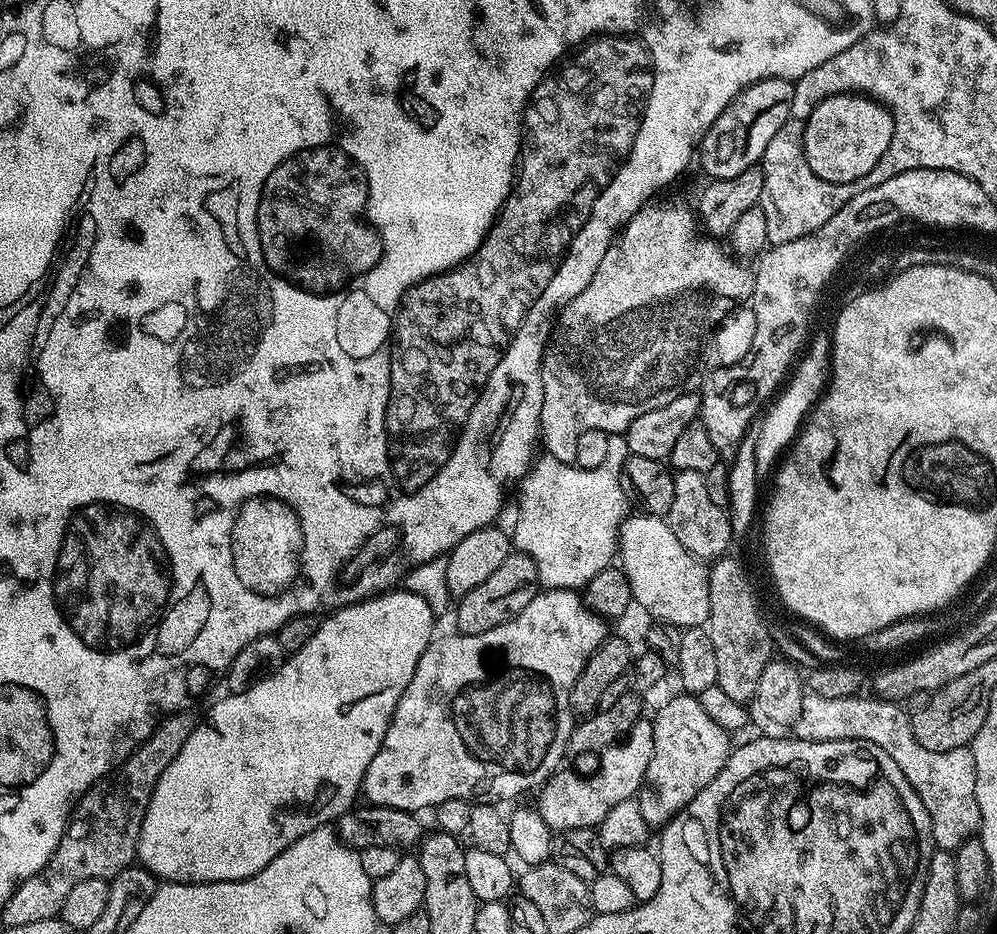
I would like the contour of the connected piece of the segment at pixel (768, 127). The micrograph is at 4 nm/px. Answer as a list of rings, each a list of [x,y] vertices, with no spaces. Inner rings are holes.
[[[760,80],[749,88],[742,89],[728,103],[726,110],[718,114],[714,126],[704,135],[698,149],[698,164],[709,172],[712,180],[734,178],[734,174],[742,174],[742,170],[754,168],[764,159],[766,146],[770,146],[770,138],[782,130],[782,126],[792,114],[794,102],[794,83],[790,80]]]

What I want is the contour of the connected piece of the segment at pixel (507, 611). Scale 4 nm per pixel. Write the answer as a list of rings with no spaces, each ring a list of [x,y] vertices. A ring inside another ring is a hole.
[[[513,551],[511,556],[486,578],[479,586],[474,586],[470,594],[459,597],[455,605],[457,633],[469,636],[470,634],[482,634],[486,630],[494,630],[494,626],[502,626],[502,622],[512,620],[519,612],[526,610],[526,606],[535,598],[538,591],[536,567],[532,559],[523,552]]]

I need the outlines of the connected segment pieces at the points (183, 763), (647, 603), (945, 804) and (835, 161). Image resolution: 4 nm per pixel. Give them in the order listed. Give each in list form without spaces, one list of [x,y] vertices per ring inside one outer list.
[[[389,590],[357,604],[347,604],[325,615],[316,625],[314,638],[302,646],[302,650],[291,653],[284,665],[270,678],[262,678],[250,690],[224,694],[224,697],[208,712],[208,724],[197,723],[195,730],[186,738],[186,746],[178,750],[178,758],[162,770],[162,778],[158,778],[158,786],[154,786],[154,794],[150,798],[150,806],[146,810],[146,818],[142,822],[142,834],[138,842],[138,860],[153,876],[169,884],[213,884],[214,882],[234,882],[245,880],[258,870],[270,866],[282,850],[286,850],[302,834],[310,834],[310,830],[331,825],[343,812],[357,803],[362,792],[366,766],[374,762],[374,754],[382,746],[382,738],[386,738],[386,730],[392,721],[394,710],[406,690],[410,686],[410,678],[414,678],[414,670],[418,666],[418,658],[427,650],[434,639],[432,633],[434,615],[426,601],[418,594],[405,590]]]
[[[629,515],[625,519],[618,535],[618,564],[630,582],[633,601],[641,604],[661,625],[672,625],[681,630],[703,625],[710,610],[705,565],[674,538],[665,517],[636,515],[640,516]]]
[[[809,691],[802,698],[802,714],[798,714],[796,721],[790,725],[790,732],[797,740],[806,742],[830,742],[831,740],[865,740],[874,746],[882,746],[894,762],[898,762],[898,770],[906,774],[906,782],[922,798],[922,806],[926,806],[926,814],[930,814],[930,826],[932,827],[932,843],[939,851],[955,853],[962,842],[973,839],[980,831],[980,811],[978,810],[978,798],[974,794],[974,782],[976,771],[974,770],[974,754],[971,747],[955,748],[945,752],[926,750],[916,741],[912,735],[912,722],[909,713],[903,712],[899,703],[883,698],[871,700],[867,694],[851,696],[850,698],[822,698],[818,694]]]
[[[843,92],[840,96],[831,96],[818,102],[810,118],[804,121],[804,157],[808,159],[810,170],[814,170],[818,178],[835,184],[854,182],[864,176],[871,176],[882,154],[886,154],[893,134],[894,118],[891,109],[867,94]]]

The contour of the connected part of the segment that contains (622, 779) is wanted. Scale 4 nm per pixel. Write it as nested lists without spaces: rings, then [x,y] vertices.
[[[641,718],[634,722],[623,740],[599,753],[600,769],[593,776],[584,777],[576,772],[557,770],[544,781],[538,792],[542,818],[556,832],[571,828],[596,828],[602,818],[614,810],[614,806],[633,799],[639,793],[646,778],[646,766],[650,766],[650,754],[654,754],[654,726],[651,719]]]

